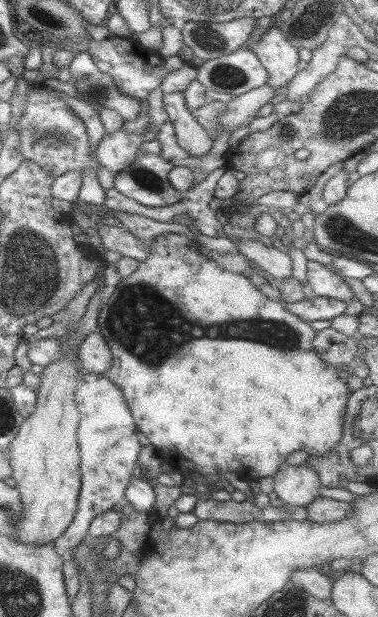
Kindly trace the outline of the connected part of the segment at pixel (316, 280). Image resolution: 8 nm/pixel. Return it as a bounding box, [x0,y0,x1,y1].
[307,260,355,302]

